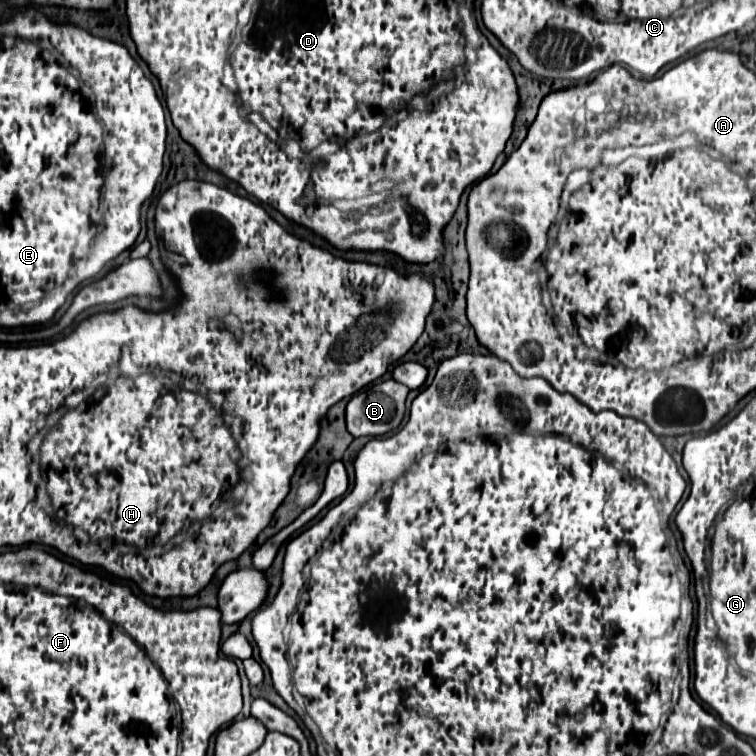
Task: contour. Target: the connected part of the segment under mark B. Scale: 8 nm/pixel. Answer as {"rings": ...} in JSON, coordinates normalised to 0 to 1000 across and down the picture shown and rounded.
{"rings":[[[521,501],[497,507],[497,509],[489,509],[489,512],[474,517],[460,530],[460,538],[458,538],[458,562],[460,562],[463,575],[466,578],[479,578],[479,575],[503,578],[503,575],[524,567],[534,552],[534,530],[537,530],[540,517],[542,515],[537,509],[532,509]]]}

